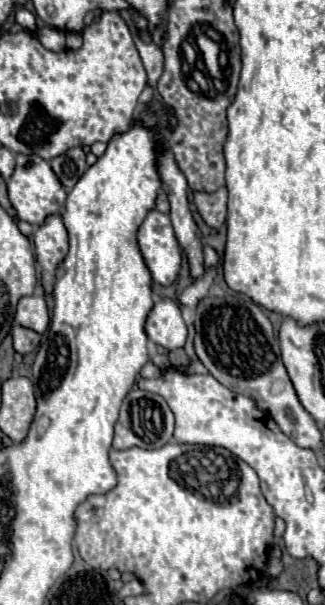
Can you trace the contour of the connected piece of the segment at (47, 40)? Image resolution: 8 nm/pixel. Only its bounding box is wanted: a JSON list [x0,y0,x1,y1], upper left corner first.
[38,26,66,52]

